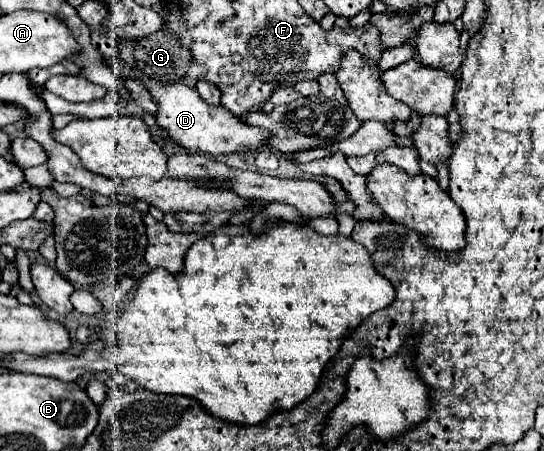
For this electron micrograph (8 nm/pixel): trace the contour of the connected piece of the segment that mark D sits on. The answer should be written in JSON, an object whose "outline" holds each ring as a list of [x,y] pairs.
{"outline":[[[140,77],[140,83],[150,91],[150,95],[158,105],[158,115],[156,115],[158,125],[168,133],[168,137],[174,143],[182,145],[188,151],[212,153],[212,155],[252,151],[252,149],[260,149],[264,139],[270,137],[264,129],[246,125],[222,105],[212,107],[204,103],[204,99],[198,95],[194,87],[188,87],[184,83],[158,83],[146,77]]]}

